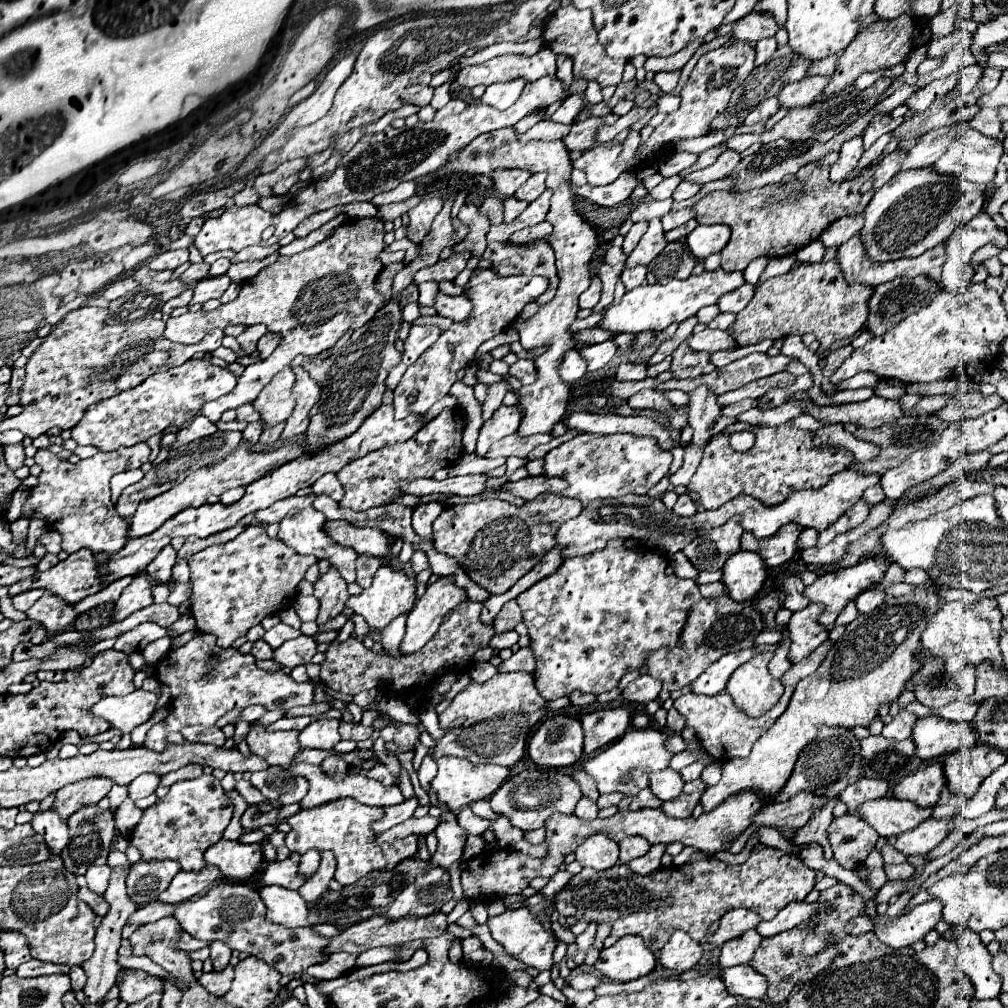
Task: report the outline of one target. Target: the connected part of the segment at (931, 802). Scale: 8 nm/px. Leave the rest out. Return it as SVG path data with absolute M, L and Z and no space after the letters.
M939 762L925 764L911 776L905 776L893 790L895 798L911 800L917 806L935 806L939 802L939 794L945 788L945 772Z

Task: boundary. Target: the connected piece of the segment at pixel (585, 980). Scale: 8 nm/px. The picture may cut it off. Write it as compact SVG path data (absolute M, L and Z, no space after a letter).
M581 974L572 979L569 984L576 990L585 990L599 986L601 982L605 982L601 976L595 976L595 974Z

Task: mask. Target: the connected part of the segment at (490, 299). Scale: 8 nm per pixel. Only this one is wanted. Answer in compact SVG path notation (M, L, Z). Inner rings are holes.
M476 268L465 286L465 290L469 292L469 300L473 302L471 320L467 320L467 324L455 322L447 332L439 336L439 340L427 352L423 352L423 356L419 356L415 364L407 368L407 372L403 374L401 382L395 388L395 402L393 402L395 416L405 416L407 412L425 414L437 400L441 400L449 392L451 384L457 378L457 370L465 368L465 364L473 360L479 344L507 330L511 320L515 320L515 316L521 314L521 310L529 302L537 300L545 292L545 288L547 288L545 278L541 276L537 278L535 276L500 276L493 269ZM411 392L417 392L417 402L409 406L407 396Z

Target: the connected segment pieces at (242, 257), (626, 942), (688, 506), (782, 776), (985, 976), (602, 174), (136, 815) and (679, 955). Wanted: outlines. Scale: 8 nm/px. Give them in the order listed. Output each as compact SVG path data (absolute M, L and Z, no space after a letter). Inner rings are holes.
M274 244L272 246L249 246L240 252L238 252L232 259L230 259L232 264L239 262L262 260L265 257L277 252L281 248L279 244Z
M623 936L615 946L603 948L595 970L613 982L629 982L647 976L655 968L655 956L639 936Z
M681 494L679 500L677 500L677 504L673 506L673 512L675 512L677 516L693 516L693 514L697 512L697 508L695 508L693 500L691 500L687 494Z
M921 590L919 594L891 598L871 614L861 614L855 624L849 624L843 636L827 652L817 672L797 684L787 710L753 744L751 754L723 764L721 780L715 786L709 786L701 796L703 810L711 812L739 792L757 792L761 798L777 796L789 780L803 748L815 740L819 726L869 726L877 716L879 704L891 704L891 700L903 692L905 682L919 670L913 650L919 648L921 632L937 606L939 596L933 590Z
M957 926L955 940L959 944L959 966L971 978L975 988L971 1004L987 998L997 998L997 994L1001 992L1001 980L991 968L993 956L979 940L979 934L971 932L971 928Z
M593 146L591 150L583 152L581 158L573 160L575 168L581 168L587 174L587 182L591 186L605 186L617 180L621 172L625 172L625 164L619 162L621 146L611 150L603 146Z
M125 798L123 804L113 814L115 814L115 822L117 822L117 832L129 834L129 832L133 832L137 822L141 820L143 812L133 804L131 798Z
M675 930L659 954L659 962L671 972L691 970L703 956L703 946L687 932Z

